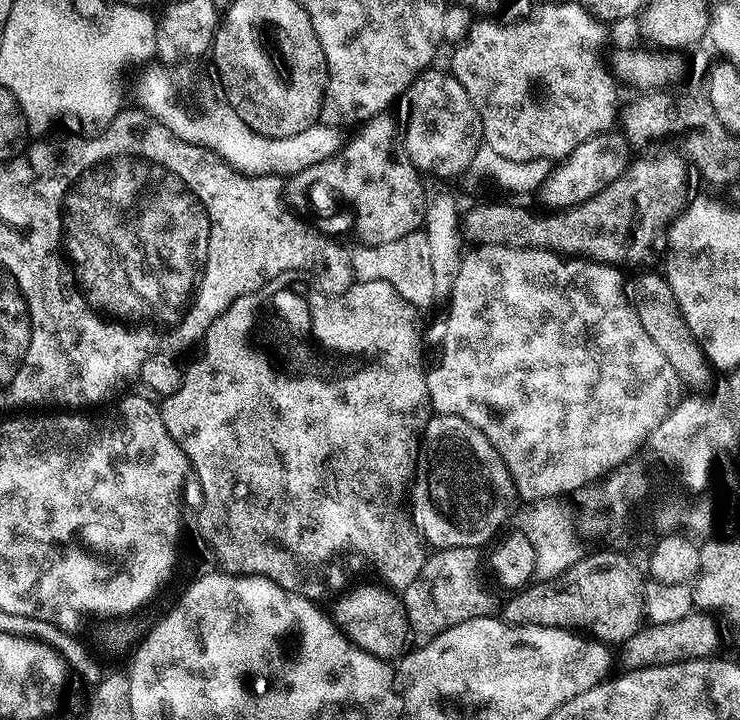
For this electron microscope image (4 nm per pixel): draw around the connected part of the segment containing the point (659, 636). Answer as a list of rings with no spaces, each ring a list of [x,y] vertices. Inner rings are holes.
[[[693,610],[686,618],[678,622],[662,622],[641,626],[630,639],[618,648],[618,664],[626,672],[642,670],[650,666],[670,666],[687,660],[707,660],[715,657],[720,648],[720,632],[704,610]],[[620,652],[620,656],[619,656]]]

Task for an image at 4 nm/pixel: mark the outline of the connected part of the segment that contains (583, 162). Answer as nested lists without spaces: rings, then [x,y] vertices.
[[[619,131],[603,132],[600,136],[582,142],[575,150],[565,156],[553,167],[538,189],[538,197],[548,210],[567,210],[598,194],[614,178],[625,172],[630,163],[630,145],[627,138]]]

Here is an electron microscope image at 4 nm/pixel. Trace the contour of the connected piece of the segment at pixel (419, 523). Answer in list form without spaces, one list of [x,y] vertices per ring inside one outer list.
[[[436,414],[429,419],[424,427],[424,436],[420,439],[416,474],[410,485],[410,511],[416,529],[433,549],[479,549],[479,544],[486,543],[507,520],[509,523],[517,500],[510,470],[504,465],[498,450],[494,450],[486,434],[482,434],[482,430],[470,426],[470,422],[457,416]]]

